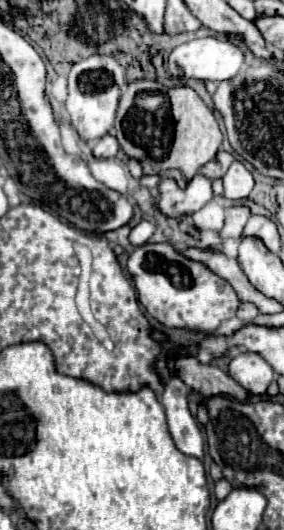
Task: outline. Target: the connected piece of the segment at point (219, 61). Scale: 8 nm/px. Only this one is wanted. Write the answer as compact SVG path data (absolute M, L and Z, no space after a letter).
M219 35L218 38L200 38L200 40L180 44L178 48L172 50L172 54L168 58L168 68L174 78L184 76L184 78L196 78L196 80L204 80L204 82L228 80L238 74L242 64L244 64L244 52L240 50L240 46L236 46L223 35Z

